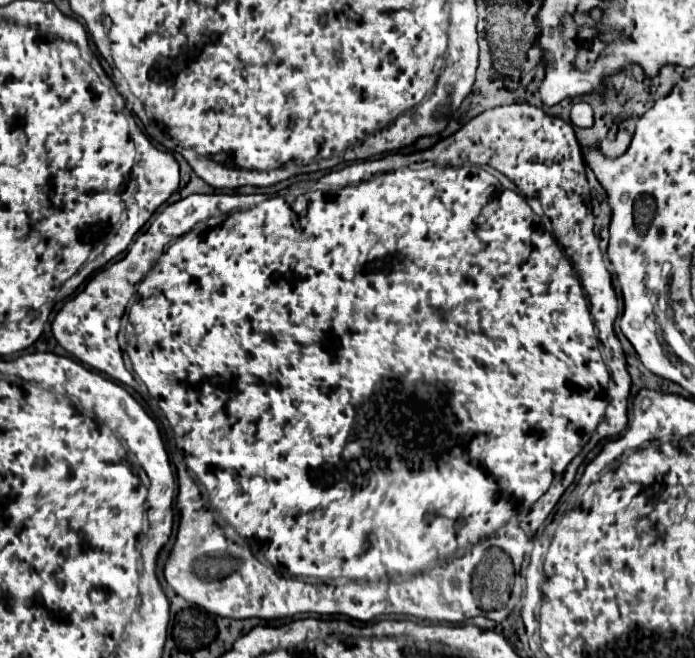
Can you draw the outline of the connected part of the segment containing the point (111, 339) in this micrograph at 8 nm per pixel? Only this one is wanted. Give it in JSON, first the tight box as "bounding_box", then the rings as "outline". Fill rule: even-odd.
{"bounding_box":[52,104,631,622],"outline":[[[510,104],[510,106],[498,106],[498,108],[490,108],[490,110],[486,110],[486,112],[482,112],[482,114],[478,114],[478,116],[474,116],[474,118],[472,118],[472,120],[470,120],[470,122],[468,122],[468,124],[464,124],[464,126],[462,126],[462,128],[460,128],[460,130],[458,130],[458,132],[456,132],[456,134],[452,134],[452,136],[448,136],[448,138],[444,138],[444,140],[440,140],[440,142],[436,142],[436,144],[434,144],[434,146],[432,146],[432,148],[428,148],[428,150],[418,150],[418,152],[414,152],[414,154],[400,154],[400,152],[396,152],[396,154],[388,154],[388,156],[384,156],[384,158],[380,158],[380,160],[364,160],[364,162],[354,162],[354,164],[348,164],[348,166],[346,166],[346,168],[342,168],[342,170],[334,170],[334,172],[328,172],[328,174],[326,174],[326,176],[324,176],[324,178],[322,178],[322,182],[326,182],[326,184],[334,184],[334,186],[330,186],[330,188],[328,188],[328,190],[326,190],[326,192],[320,192],[320,190],[314,190],[314,192],[306,192],[306,194],[302,194],[302,196],[296,196],[296,198],[294,198],[294,200],[292,200],[292,202],[288,202],[288,200],[286,200],[286,196],[284,196],[284,194],[276,194],[276,196],[270,196],[270,198],[268,198],[268,196],[262,196],[262,194],[250,194],[250,196],[240,196],[240,194],[234,194],[234,196],[230,196],[230,194],[192,194],[192,196],[188,196],[188,198],[182,198],[182,200],[178,200],[178,202],[174,202],[174,204],[170,204],[170,206],[166,206],[166,208],[164,208],[164,210],[160,210],[160,212],[158,212],[158,214],[156,214],[156,216],[154,216],[154,220],[152,220],[152,224],[150,224],[150,228],[148,228],[148,230],[146,230],[146,232],[142,232],[142,234],[140,234],[140,236],[138,236],[138,238],[136,238],[136,240],[134,240],[134,242],[132,242],[132,244],[130,244],[130,250],[128,250],[128,252],[126,252],[126,256],[124,256],[124,258],[122,258],[122,260],[118,260],[118,262],[114,262],[114,264],[108,264],[108,266],[106,266],[106,268],[102,268],[102,270],[100,270],[100,272],[98,272],[98,274],[94,274],[94,276],[92,276],[92,278],[90,278],[90,280],[88,280],[88,284],[86,284],[86,288],[84,288],[84,290],[82,290],[82,292],[78,292],[78,294],[76,294],[76,296],[74,296],[74,298],[72,298],[72,300],[68,300],[68,302],[66,302],[66,304],[64,304],[64,306],[62,306],[62,310],[60,310],[60,312],[58,312],[58,314],[56,314],[56,318],[54,318],[54,322],[52,322],[52,334],[54,334],[54,338],[56,338],[56,340],[58,340],[58,344],[60,344],[60,346],[62,346],[62,348],[64,348],[64,350],[66,350],[66,352],[70,352],[70,354],[72,354],[72,356],[74,356],[74,358],[76,358],[76,360],[80,360],[80,362],[82,362],[82,364],[84,364],[84,366],[90,366],[90,368],[92,368],[92,370],[96,370],[96,372],[102,372],[102,374],[106,374],[106,376],[108,376],[108,378],[112,378],[112,380],[116,380],[116,382],[122,382],[122,384],[126,384],[126,386],[130,386],[130,388],[134,388],[134,390],[136,390],[136,392],[140,392],[140,390],[142,390],[142,384],[144,384],[144,386],[146,386],[146,388],[148,388],[148,392],[150,392],[150,394],[154,394],[154,398],[156,398],[156,400],[158,400],[158,406],[160,406],[160,410],[162,410],[162,412],[164,412],[164,416],[166,416],[166,420],[168,420],[168,424],[170,424],[170,428],[172,428],[172,430],[174,430],[174,432],[176,432],[176,438],[178,438],[178,450],[180,450],[180,452],[182,452],[182,456],[181,456],[181,454],[180,454],[180,453],[175,453],[175,454],[173,454],[173,455],[172,455],[172,459],[173,459],[173,460],[174,460],[174,461],[173,461],[173,464],[174,464],[174,468],[175,468],[175,472],[176,472],[176,477],[177,477],[177,481],[178,481],[178,485],[179,485],[179,487],[178,487],[178,495],[177,495],[177,497],[176,497],[176,508],[178,508],[178,514],[179,514],[179,516],[180,516],[180,528],[178,528],[178,532],[176,532],[176,540],[174,540],[174,546],[172,546],[172,550],[170,550],[170,552],[168,552],[168,558],[166,558],[166,562],[164,562],[164,578],[166,578],[166,582],[168,582],[168,584],[170,584],[170,586],[172,586],[172,588],[174,588],[174,592],[176,592],[176,594],[178,594],[178,596],[182,596],[182,598],[184,598],[184,600],[188,600],[188,602],[190,602],[190,604],[196,604],[196,606],[200,606],[200,608],[204,608],[204,610],[206,610],[206,612],[212,612],[212,614],[218,614],[218,616],[224,616],[224,618],[232,618],[232,620],[244,620],[244,618],[254,618],[254,616],[256,616],[256,618],[264,618],[264,620],[280,620],[280,618],[290,618],[290,616],[296,616],[296,614],[320,614],[320,616],[334,616],[334,614],[342,614],[342,616],[348,616],[348,618],[354,618],[354,620],[360,620],[360,622],[370,622],[370,620],[374,620],[374,618],[378,618],[378,616],[382,616],[382,614],[408,614],[408,616],[416,616],[416,618],[420,618],[420,620],[432,620],[432,622],[462,622],[462,620],[470,620],[470,618],[476,618],[476,616],[484,616],[484,610],[490,610],[490,608],[498,608],[498,618],[490,618],[490,620],[494,620],[494,622],[502,622],[502,620],[506,620],[506,618],[508,618],[508,616],[510,616],[510,614],[512,614],[512,610],[514,610],[514,608],[516,608],[516,606],[518,606],[518,602],[520,602],[520,596],[522,596],[522,588],[520,588],[520,570],[521,570],[521,567],[522,567],[522,563],[523,563],[523,560],[524,560],[524,555],[525,555],[525,554],[526,554],[526,552],[527,552],[527,551],[528,551],[528,550],[529,550],[529,549],[530,549],[530,548],[532,548],[532,545],[530,545],[530,542],[532,542],[532,539],[533,539],[533,538],[534,538],[534,537],[535,537],[535,535],[536,535],[536,534],[537,534],[537,532],[538,532],[538,531],[539,531],[539,529],[540,529],[540,528],[541,528],[541,526],[542,526],[542,525],[543,525],[543,524],[544,524],[544,520],[546,520],[546,519],[547,519],[547,518],[548,518],[548,516],[549,516],[549,515],[550,515],[550,514],[551,514],[551,512],[552,512],[552,511],[553,511],[553,509],[554,509],[554,507],[555,507],[555,506],[556,506],[556,504],[557,504],[557,503],[558,503],[558,501],[559,501],[559,500],[560,500],[560,496],[562,496],[562,494],[564,494],[564,490],[566,490],[566,488],[568,488],[568,486],[570,486],[570,484],[572,484],[572,480],[570,480],[570,478],[568,478],[568,476],[566,476],[566,474],[568,474],[568,470],[566,470],[566,466],[568,466],[568,464],[570,464],[570,460],[572,460],[572,458],[574,458],[574,456],[578,456],[578,454],[580,454],[580,452],[582,452],[582,448],[584,448],[584,444],[586,444],[586,442],[588,442],[588,440],[590,440],[590,436],[592,436],[592,432],[594,432],[594,430],[596,430],[596,426],[598,426],[598,424],[600,424],[600,422],[602,422],[602,420],[606,420],[606,418],[608,418],[608,422],[616,422],[616,430],[614,430],[614,432],[616,432],[616,436],[618,436],[618,434],[620,434],[620,432],[622,432],[622,430],[624,430],[624,428],[626,428],[626,422],[628,422],[628,416],[626,416],[626,414],[628,414],[628,406],[629,406],[629,402],[630,402],[630,397],[631,397],[631,376],[630,376],[630,374],[628,374],[628,370],[626,370],[626,358],[624,358],[624,352],[622,352],[622,344],[620,344],[620,340],[618,340],[618,338],[616,338],[616,334],[614,334],[614,320],[616,320],[616,318],[617,318],[617,316],[618,316],[618,302],[616,302],[616,292],[614,292],[614,288],[612,288],[612,278],[610,278],[610,272],[608,272],[608,270],[606,270],[606,266],[604,266],[604,260],[602,260],[602,252],[600,252],[600,248],[598,248],[598,238],[596,238],[596,234],[594,234],[594,216],[593,216],[593,214],[592,214],[592,208],[590,208],[590,186],[588,186],[588,180],[586,180],[586,174],[584,174],[584,160],[582,160],[582,152],[580,152],[580,146],[578,146],[578,142],[576,142],[576,136],[574,136],[574,130],[572,130],[572,126],[570,126],[570,124],[566,124],[566,122],[564,122],[564,120],[560,120],[560,118],[556,118],[556,116],[548,116],[548,114],[546,114],[546,112],[544,112],[544,110],[542,110],[542,108],[536,108],[536,106],[530,106],[530,104]],[[478,164],[488,164],[488,166],[492,166],[492,168],[496,168],[496,170],[498,170],[498,172],[502,172],[502,174],[504,174],[504,176],[508,176],[508,180],[510,180],[510,182],[512,182],[512,184],[514,184],[514,186],[516,186],[516,188],[518,188],[518,190],[520,190],[520,192],[522,192],[522,194],[524,194],[524,196],[526,196],[526,198],[534,198],[534,196],[538,196],[538,200],[540,200],[540,202],[542,202],[542,208],[543,208],[543,210],[544,210],[544,215],[545,215],[545,216],[546,216],[546,217],[547,217],[547,218],[550,218],[550,222],[552,222],[552,232],[548,232],[548,230],[546,230],[546,228],[544,228],[544,226],[542,226],[542,220],[540,220],[540,216],[538,216],[538,214],[534,214],[534,212],[532,212],[532,208],[530,208],[530,206],[528,206],[528,202],[526,202],[526,200],[524,200],[524,196],[520,196],[520,194],[518,194],[518,192],[512,192],[512,190],[510,190],[510,188],[504,188],[504,186],[502,186],[502,182],[500,182],[500,180],[498,180],[498,178],[496,178],[496,176],[492,176],[492,174],[490,174],[490,172],[486,172],[486,170],[484,170],[484,168],[482,168],[482,166],[478,166]],[[292,218],[296,218],[296,220],[298,220],[298,226],[300,226],[300,228],[298,228],[298,226],[296,226],[296,224],[292,224]],[[576,270],[578,270],[578,276],[580,276],[580,280],[582,280],[582,286],[584,286],[584,288],[586,288],[586,292],[588,292],[588,300],[590,300],[590,312],[592,312],[592,314],[590,314],[590,312],[588,312],[588,302],[586,302],[586,298],[584,298],[584,292],[582,292],[582,288],[580,288],[580,280],[578,280],[578,276],[576,276]],[[132,294],[134,294],[134,300],[132,300],[132,304],[130,304],[130,310],[128,310],[128,324],[126,324],[126,332],[124,332],[124,340],[126,340],[126,346],[124,346],[124,354],[126,354],[126,356],[128,356],[128,360],[130,360],[130,364],[132,364],[132,372],[134,372],[134,374],[136,374],[136,378],[138,378],[138,380],[140,380],[140,382],[142,382],[142,384],[136,384],[136,380],[132,380],[132,376],[128,376],[128,370],[126,370],[126,366],[124,366],[124,360],[122,360],[122,350],[120,350],[120,346],[118,346],[118,342],[116,342],[116,332],[118,332],[118,328],[120,328],[120,318],[122,318],[122,314],[124,314],[124,308],[126,308],[126,306],[128,306],[128,300],[130,300],[130,298],[132,298]],[[206,318],[208,318],[208,344],[204,344],[204,342],[198,342],[198,338],[200,338],[200,330],[192,330],[192,328],[202,328],[202,324],[200,324],[200,322],[202,322],[202,320],[206,320]],[[189,470],[190,470],[190,472],[194,472],[194,474],[196,474],[196,478],[198,478],[198,482],[200,482],[200,484],[202,484],[202,486],[204,486],[204,488],[206,488],[206,492],[208,492],[208,498],[210,498],[210,506],[212,506],[212,508],[214,508],[214,510],[216,510],[216,512],[218,512],[218,514],[220,514],[220,516],[222,516],[222,518],[224,518],[224,520],[226,520],[226,524],[228,524],[228,526],[232,526],[232,528],[234,528],[234,530],[236,530],[236,532],[238,532],[238,536],[240,536],[240,538],[242,538],[242,542],[244,542],[244,544],[246,544],[246,546],[248,546],[248,548],[244,548],[244,550],[224,550],[224,544],[228,544],[228,540],[226,540],[226,538],[224,538],[224,532],[222,532],[222,528],[220,528],[220,526],[216,526],[216,512],[212,512],[212,508],[208,508],[208,504],[206,504],[206,502],[204,502],[204,498],[202,498],[202,494],[200,494],[200,488],[199,488],[199,484],[198,484],[198,482],[197,482],[197,480],[196,480],[196,479],[195,479],[195,478],[194,478],[194,477],[193,477],[193,476],[191,476],[191,475],[190,475],[190,474],[189,474]],[[496,530],[500,530],[500,546],[504,546],[504,548],[502,548],[502,550],[500,550],[500,548],[496,548],[496,540],[494,540],[494,534],[492,534],[492,532],[496,532]],[[254,552],[256,552],[256,554],[260,554],[260,556],[262,556],[262,558],[264,558],[264,560],[266,560],[266,562],[268,562],[268,566],[264,566],[264,564],[262,564],[262,562],[260,562],[260,560],[258,560],[258,558],[256,558],[256,556],[254,556]]]}

